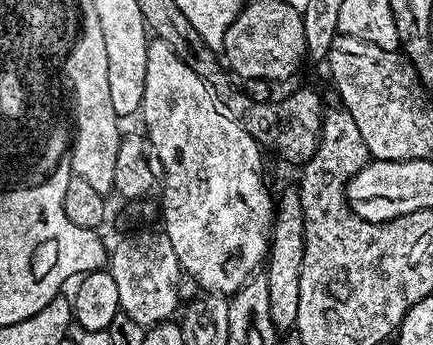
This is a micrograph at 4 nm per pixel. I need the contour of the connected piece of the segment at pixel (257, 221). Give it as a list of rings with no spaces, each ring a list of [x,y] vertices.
[[[153,37],[150,38],[148,43],[147,49],[147,73],[145,74],[144,81],[142,83],[142,96],[141,96],[141,110],[140,110],[141,118],[143,117],[143,123],[145,125],[144,132],[146,138],[149,138],[152,145],[155,147],[155,151],[159,154],[160,163],[163,165],[163,173],[165,174],[163,180],[163,192],[165,191],[165,196],[162,199],[159,199],[159,207],[160,210],[163,212],[163,219],[165,215],[165,224],[163,224],[164,233],[171,239],[172,248],[175,249],[175,254],[178,258],[178,264],[180,265],[182,272],[186,276],[190,275],[191,278],[194,279],[197,283],[202,283],[205,286],[204,290],[209,293],[216,293],[219,295],[224,295],[226,297],[232,296],[233,292],[237,291],[243,284],[245,284],[248,279],[253,278],[255,272],[266,262],[267,256],[269,254],[269,239],[270,239],[270,232],[273,229],[273,217],[275,214],[275,199],[274,196],[271,194],[269,196],[269,187],[265,184],[265,179],[261,174],[264,173],[265,167],[263,165],[263,154],[262,148],[260,146],[260,142],[256,139],[256,136],[250,131],[250,133],[242,126],[243,123],[240,120],[235,120],[230,118],[228,114],[221,110],[220,106],[217,104],[216,99],[213,96],[213,92],[210,88],[206,85],[203,80],[196,76],[194,72],[187,65],[183,64],[182,59],[179,57],[177,53],[175,53],[174,49],[171,48],[171,45],[167,44],[162,39]]]

